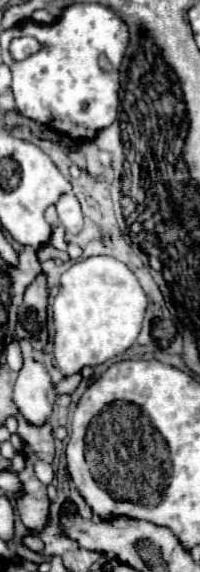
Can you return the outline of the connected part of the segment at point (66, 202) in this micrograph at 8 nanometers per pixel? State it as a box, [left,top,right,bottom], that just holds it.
[57,194,83,236]

